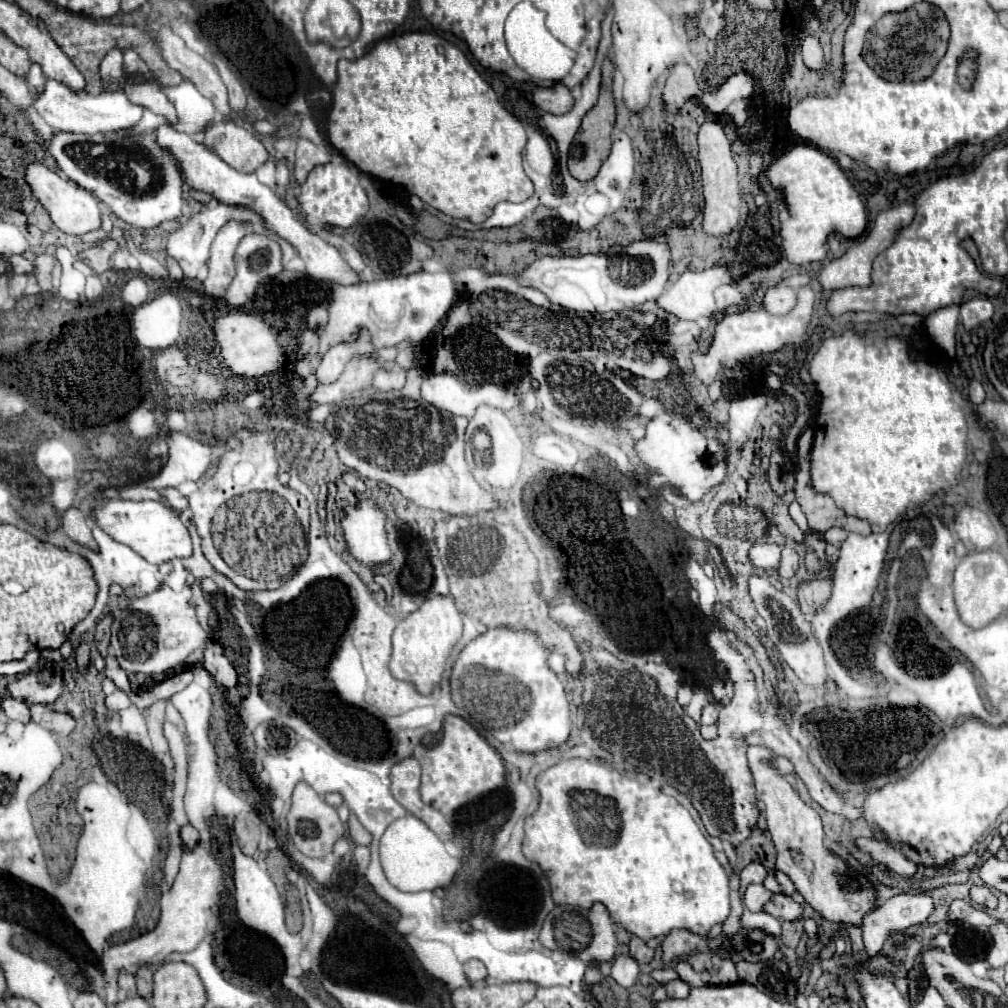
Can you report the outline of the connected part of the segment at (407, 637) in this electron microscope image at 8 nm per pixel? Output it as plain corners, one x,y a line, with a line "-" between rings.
428,591
422,597
420,607
406,615
392,633
392,657
390,671
396,679
410,681
420,693
432,693
432,685
440,683
446,657
450,657
456,641
462,635
462,615
450,595
436,595

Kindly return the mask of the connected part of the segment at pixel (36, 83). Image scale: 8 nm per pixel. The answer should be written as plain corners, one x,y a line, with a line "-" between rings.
32,63
32,65
30,65
30,71
28,71
28,83
30,83
30,87
32,87
34,91
40,91
44,79
46,79
46,77
44,77
40,65
38,65
38,63

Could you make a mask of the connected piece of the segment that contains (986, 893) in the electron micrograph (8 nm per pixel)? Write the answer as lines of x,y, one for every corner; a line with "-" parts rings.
974,885
974,887
970,889
970,897
972,897
972,901
976,901
976,903
988,907
988,909
994,909
994,907
998,905
996,895
994,895
986,885
982,885
982,887
976,887
976,885

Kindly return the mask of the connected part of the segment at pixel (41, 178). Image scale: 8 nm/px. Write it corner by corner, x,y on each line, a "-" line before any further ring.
30,163
30,167
26,169
26,181
30,183
32,191
34,191
34,197
42,203
42,207
50,213
54,225
58,229
62,229
64,233
68,235
86,235
94,229
100,229
100,201
86,189
78,187
72,179
66,179
66,177
60,177
58,173
50,171
46,165
42,163

